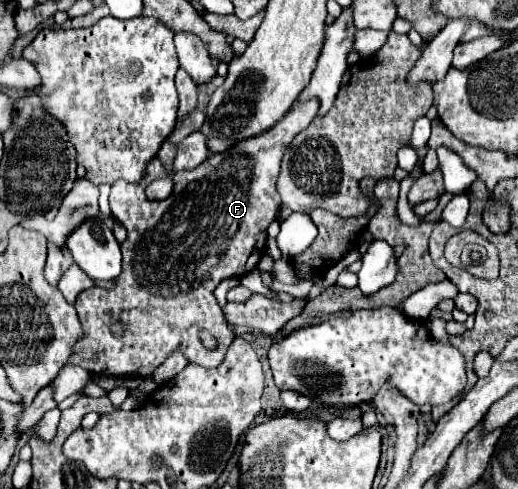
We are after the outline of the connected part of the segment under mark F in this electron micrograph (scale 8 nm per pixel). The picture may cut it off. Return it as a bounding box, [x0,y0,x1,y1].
[68,98,320,376]

